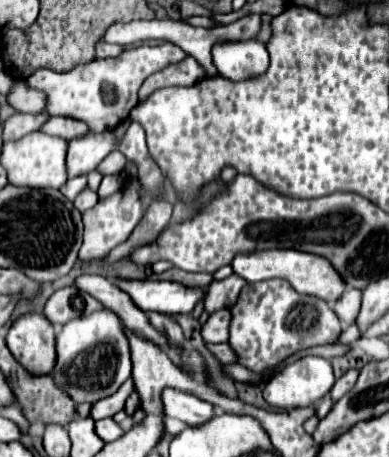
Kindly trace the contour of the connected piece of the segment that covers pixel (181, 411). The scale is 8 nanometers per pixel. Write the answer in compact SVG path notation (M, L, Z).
M162 390L162 410L168 434L176 435L188 426L200 426L214 416L212 406L182 390Z

